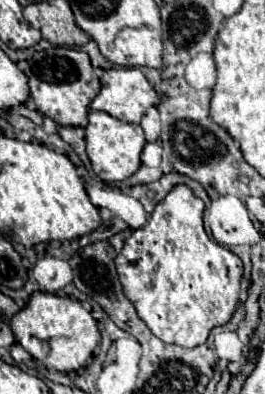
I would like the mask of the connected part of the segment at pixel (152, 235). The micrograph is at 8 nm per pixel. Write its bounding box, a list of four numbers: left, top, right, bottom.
[116,186,242,348]

